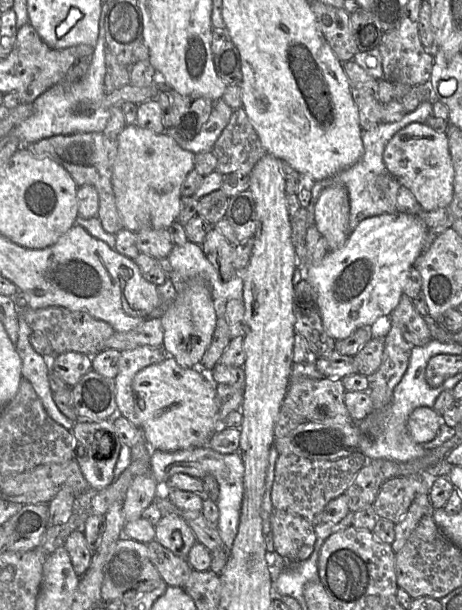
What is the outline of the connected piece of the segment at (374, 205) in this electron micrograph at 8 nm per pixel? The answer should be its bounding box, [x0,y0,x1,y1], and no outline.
[307,101,433,235]

